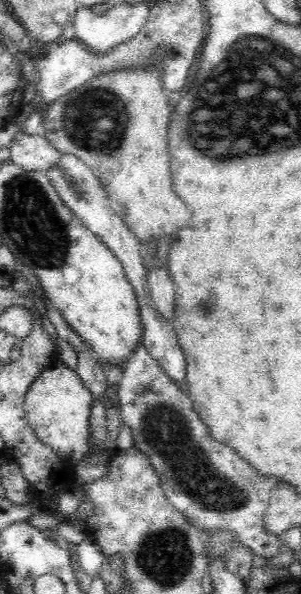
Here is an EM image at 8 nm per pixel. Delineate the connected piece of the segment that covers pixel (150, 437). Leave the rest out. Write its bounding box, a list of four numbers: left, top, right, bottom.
[118,341,281,557]

